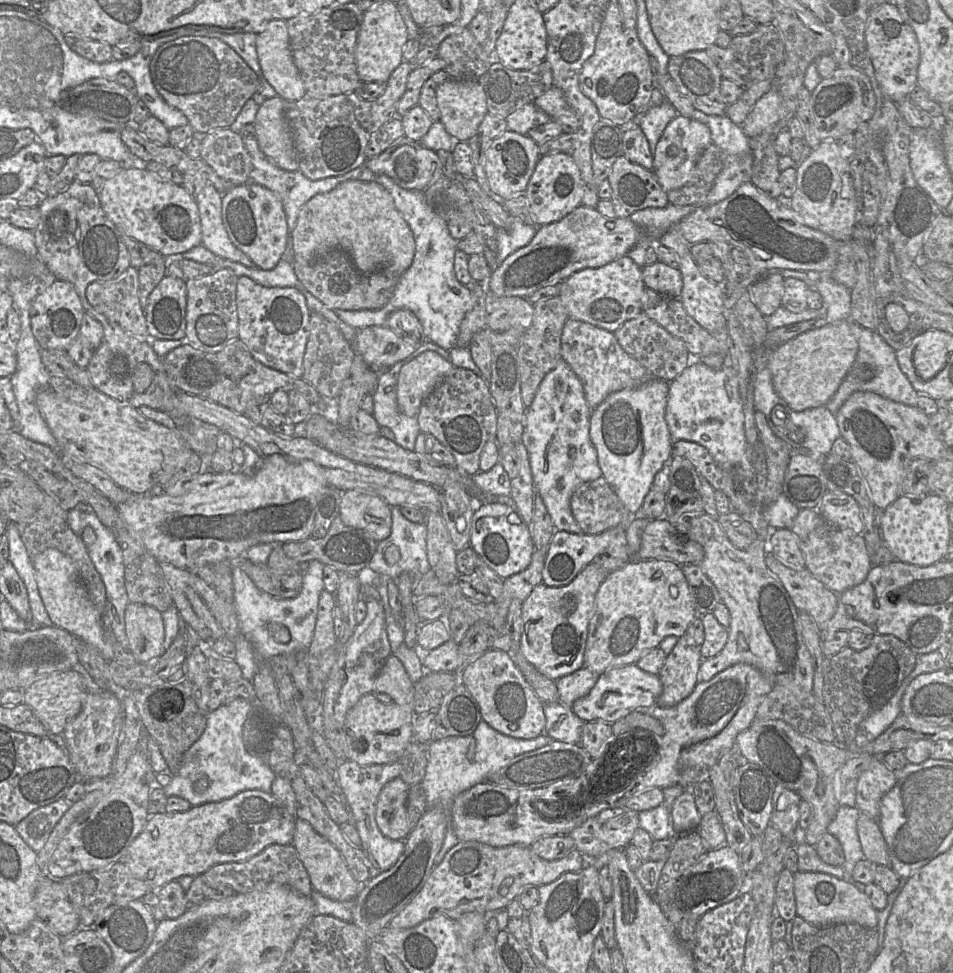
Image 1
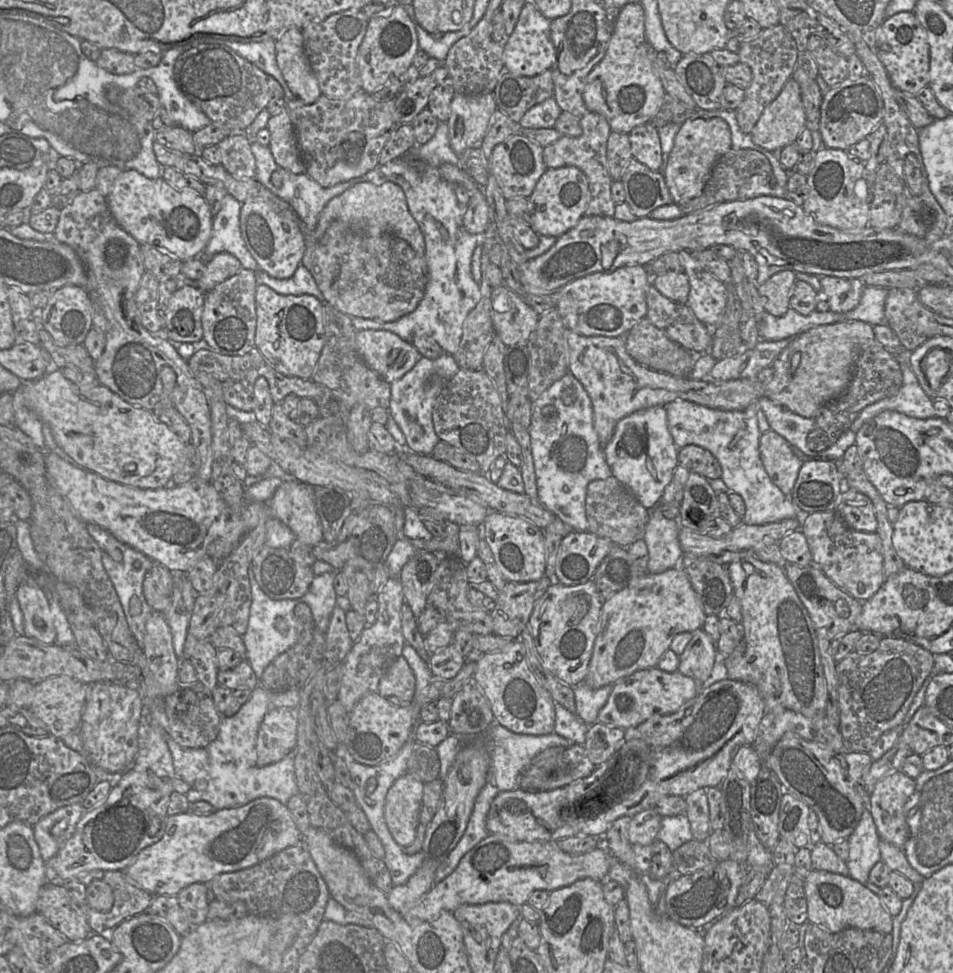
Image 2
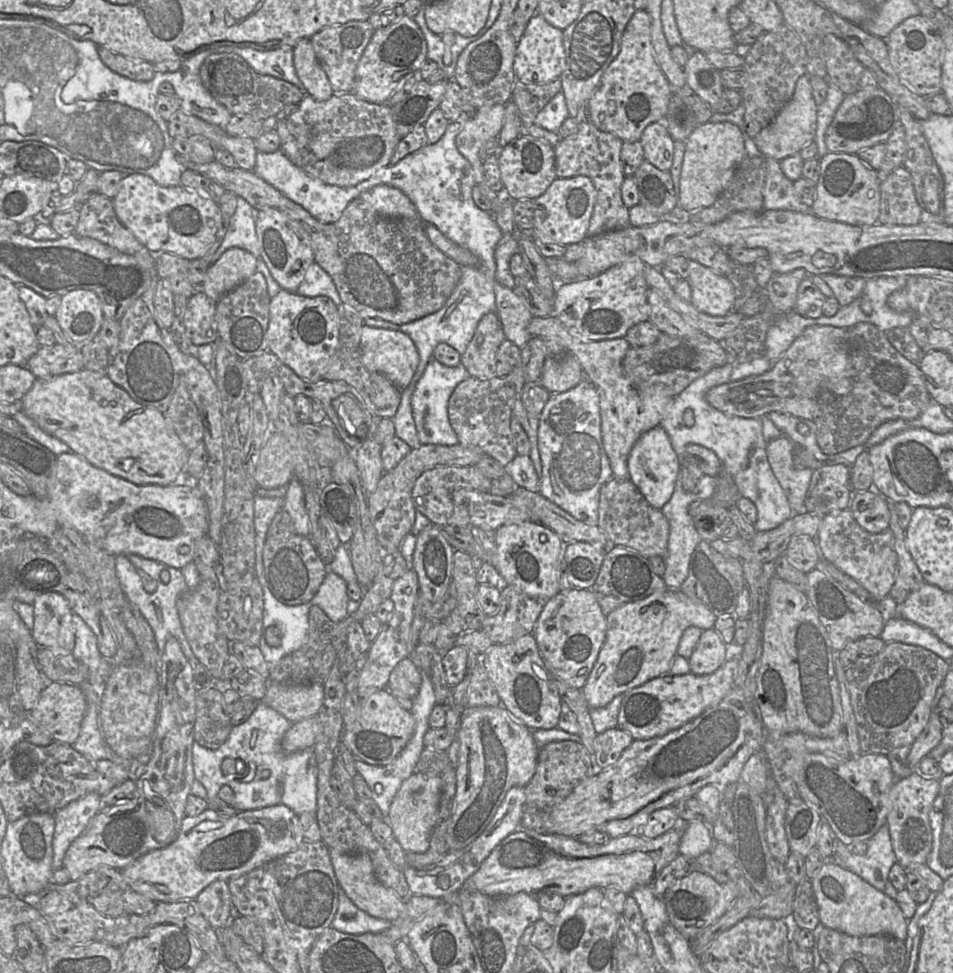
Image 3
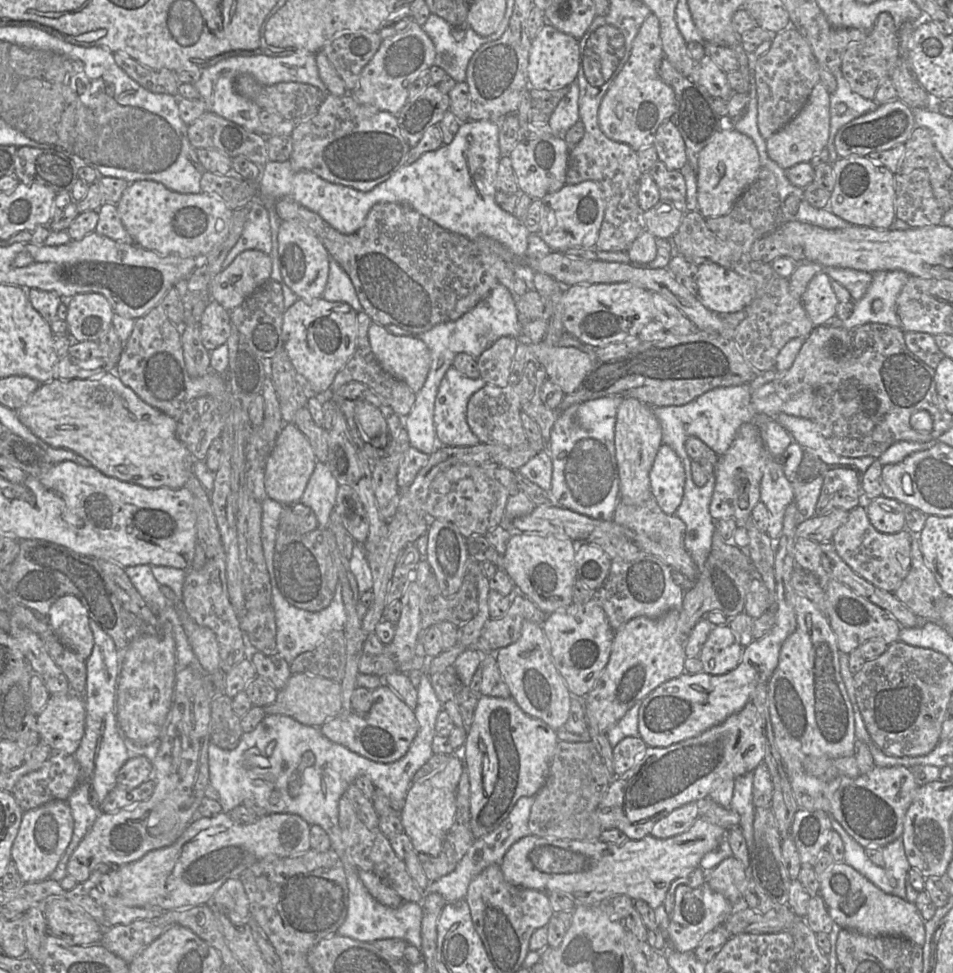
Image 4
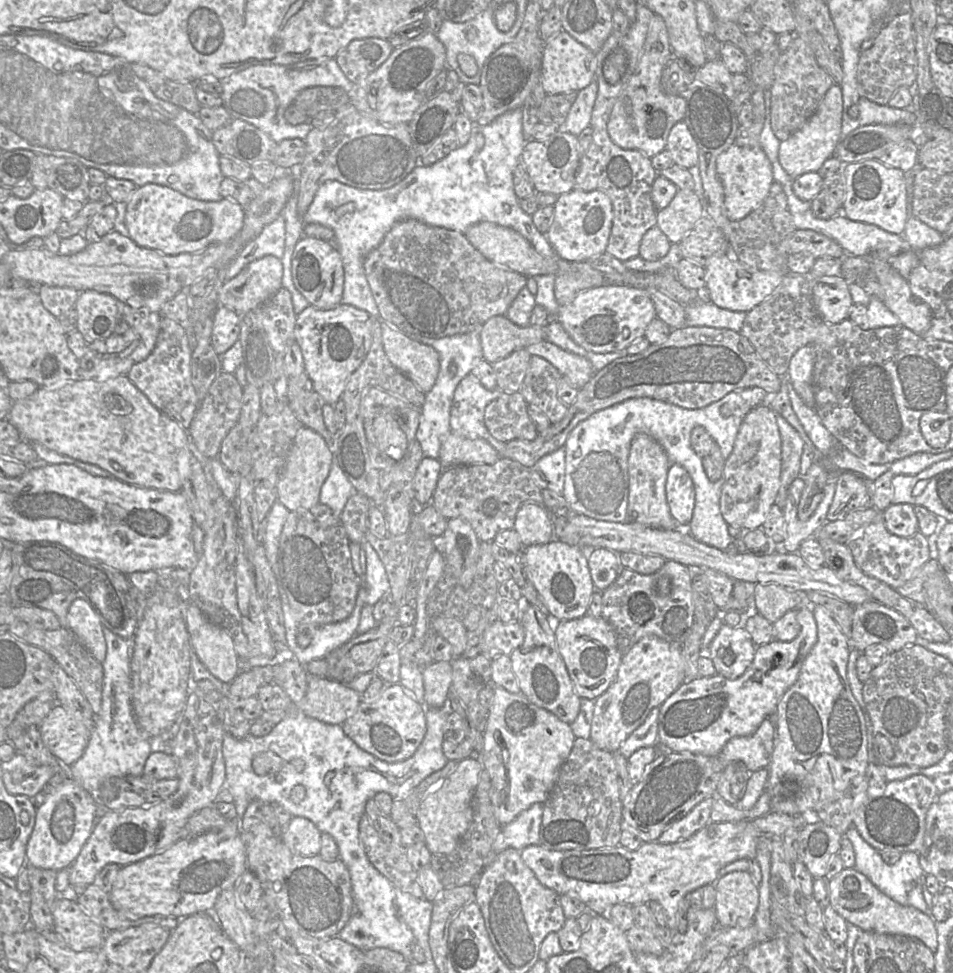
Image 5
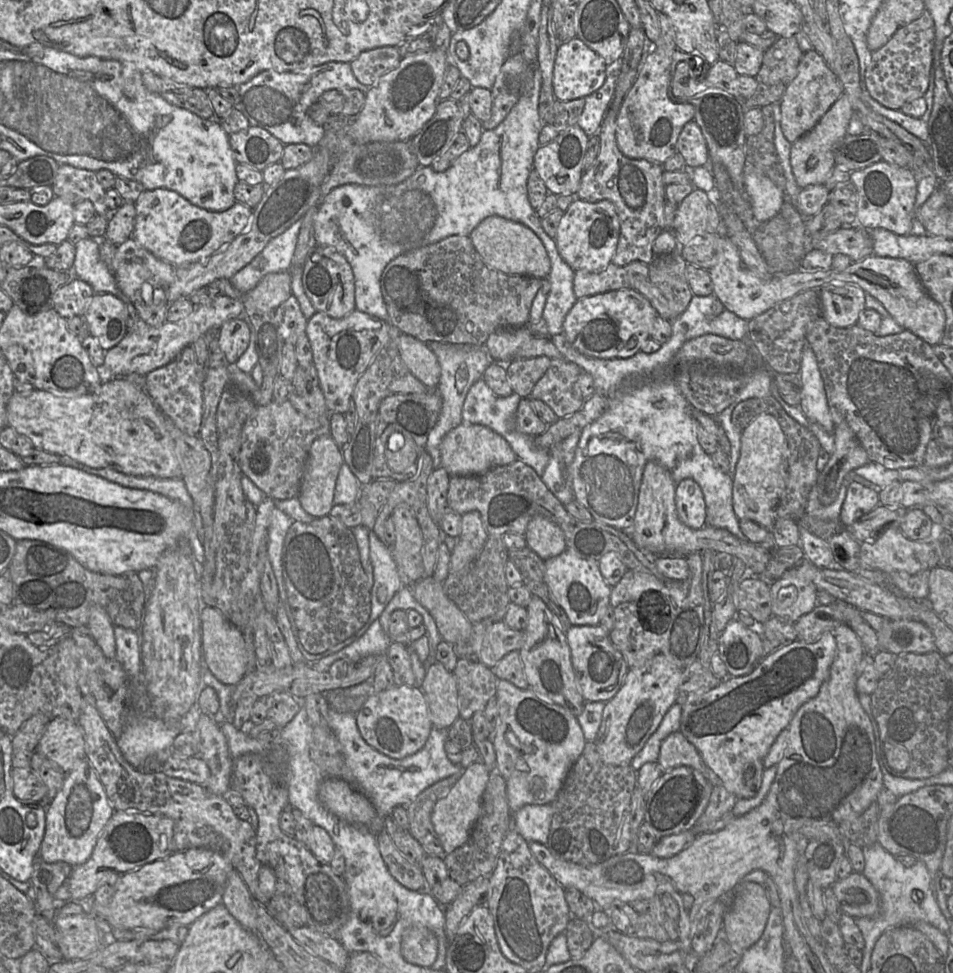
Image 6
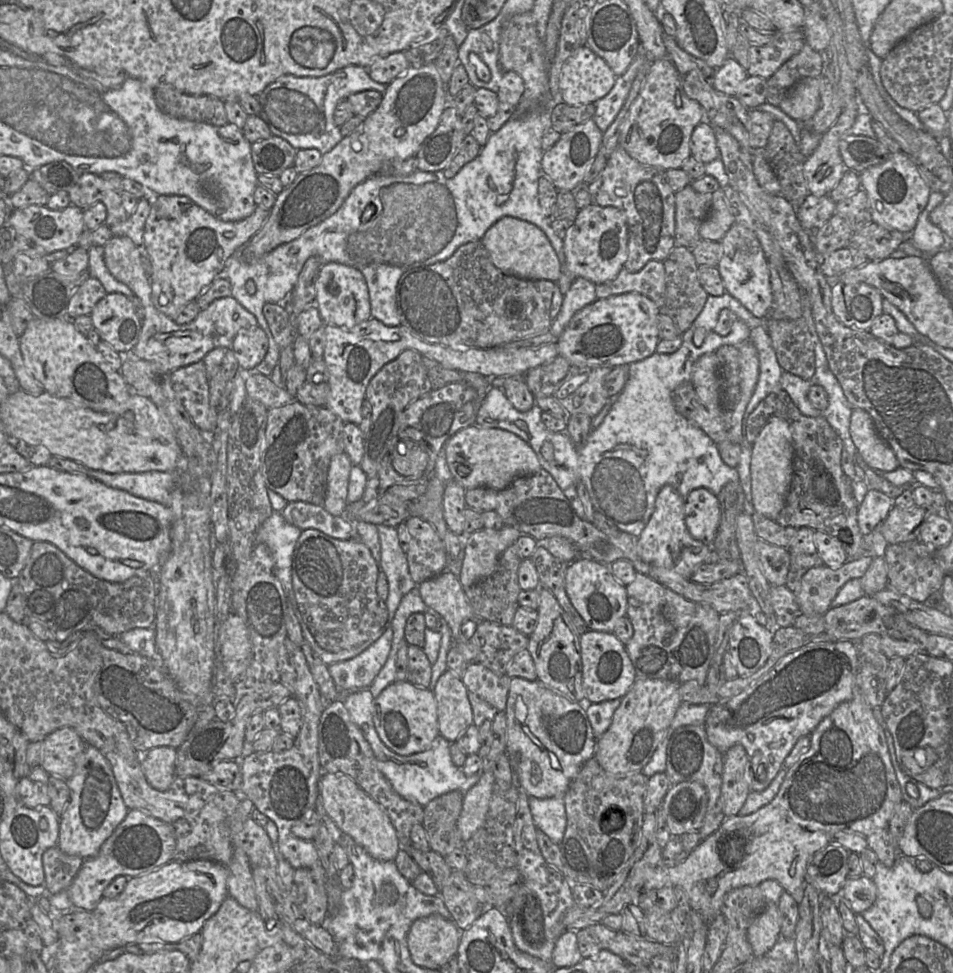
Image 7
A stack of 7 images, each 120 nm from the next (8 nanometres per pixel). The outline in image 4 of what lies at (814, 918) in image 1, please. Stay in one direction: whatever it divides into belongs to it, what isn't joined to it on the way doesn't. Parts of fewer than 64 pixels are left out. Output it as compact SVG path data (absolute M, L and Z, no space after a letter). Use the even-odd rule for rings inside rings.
M835 862L819 877L819 881L819 896L840 928L868 936L900 936L920 947L925 944L925 921L915 904L885 893L845 862Z

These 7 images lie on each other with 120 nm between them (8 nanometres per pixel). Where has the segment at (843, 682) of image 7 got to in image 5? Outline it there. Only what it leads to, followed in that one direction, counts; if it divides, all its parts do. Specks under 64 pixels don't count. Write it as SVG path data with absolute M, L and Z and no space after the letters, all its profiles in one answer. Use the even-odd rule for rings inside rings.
M810 606L796 609L796 617L800 626L798 636L791 641L774 639L757 646L752 663L741 676L729 679L715 674L706 677L698 676L683 682L658 708L658 744L668 751L688 751L715 756L730 739L752 735L765 719L774 714L784 693L796 682L802 661L817 641L817 625ZM741 761L730 763L718 781L715 796L735 805L745 793L747 781L752 773Z

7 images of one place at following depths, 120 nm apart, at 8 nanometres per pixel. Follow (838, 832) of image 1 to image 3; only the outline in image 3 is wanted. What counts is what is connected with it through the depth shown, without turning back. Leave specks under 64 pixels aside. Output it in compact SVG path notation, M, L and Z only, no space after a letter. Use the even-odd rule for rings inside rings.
M884 825L869 839L864 855L852 854L846 844L834 835L835 854L843 862L844 868L861 877L868 884L895 899L898 890L888 880L892 866L897 863L888 827Z

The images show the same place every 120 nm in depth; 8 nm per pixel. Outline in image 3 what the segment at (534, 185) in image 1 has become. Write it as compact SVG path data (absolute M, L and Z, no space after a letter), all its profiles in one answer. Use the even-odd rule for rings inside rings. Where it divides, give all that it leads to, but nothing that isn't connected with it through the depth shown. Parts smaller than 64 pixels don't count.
M557 177L541 196L533 200L535 204L534 235L544 243L564 246L582 242L587 237L596 198L597 192L588 177Z

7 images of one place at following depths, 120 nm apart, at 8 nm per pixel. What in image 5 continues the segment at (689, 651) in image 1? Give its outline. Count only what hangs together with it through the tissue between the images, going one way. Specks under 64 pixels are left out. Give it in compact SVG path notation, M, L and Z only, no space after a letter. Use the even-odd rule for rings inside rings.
M724 624L704 654L713 662L716 675L734 679L750 666L756 647L747 630Z

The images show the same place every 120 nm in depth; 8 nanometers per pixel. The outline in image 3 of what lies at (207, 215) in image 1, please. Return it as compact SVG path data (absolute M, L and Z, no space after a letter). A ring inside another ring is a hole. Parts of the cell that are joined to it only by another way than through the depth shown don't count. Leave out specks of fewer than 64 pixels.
M241 197L237 198L235 213L231 217L223 240L215 254L208 256L212 264L228 249L236 247L250 252L257 259L257 268L260 261L260 243L256 234L257 209L252 207Z

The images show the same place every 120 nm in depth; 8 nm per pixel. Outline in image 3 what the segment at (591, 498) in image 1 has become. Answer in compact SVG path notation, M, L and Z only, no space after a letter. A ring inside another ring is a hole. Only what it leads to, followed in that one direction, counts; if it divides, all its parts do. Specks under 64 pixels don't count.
M613 477L599 492L597 526L605 533L611 546L634 550L645 557L664 557L670 532L669 522L661 510L652 507L629 480Z

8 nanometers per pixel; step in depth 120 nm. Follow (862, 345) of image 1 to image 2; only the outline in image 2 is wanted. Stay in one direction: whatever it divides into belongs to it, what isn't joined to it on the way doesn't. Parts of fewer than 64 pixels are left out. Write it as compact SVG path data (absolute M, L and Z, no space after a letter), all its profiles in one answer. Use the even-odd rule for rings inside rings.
M907 350L893 355L903 373L903 383L897 394L865 407L851 424L850 430L856 432L865 422L885 410L919 419L936 417L933 400L925 393L910 366L910 352Z

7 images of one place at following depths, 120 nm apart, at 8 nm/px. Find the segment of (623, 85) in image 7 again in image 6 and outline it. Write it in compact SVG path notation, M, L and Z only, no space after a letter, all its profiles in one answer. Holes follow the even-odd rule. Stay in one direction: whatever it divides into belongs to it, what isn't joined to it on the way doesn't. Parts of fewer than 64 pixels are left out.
M622 58L607 66L607 78L604 84L594 93L585 97L585 106L577 125L590 137L598 135L603 119L611 107L615 89L622 67Z

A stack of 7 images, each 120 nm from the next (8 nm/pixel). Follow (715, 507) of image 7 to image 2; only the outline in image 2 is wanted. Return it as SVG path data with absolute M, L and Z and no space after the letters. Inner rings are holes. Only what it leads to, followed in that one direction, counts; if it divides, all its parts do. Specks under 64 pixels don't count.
M665 406L639 410L622 418L616 424L609 442L603 446L612 476L626 486L647 509L659 504L665 487L672 481L679 465L678 450L668 428Z

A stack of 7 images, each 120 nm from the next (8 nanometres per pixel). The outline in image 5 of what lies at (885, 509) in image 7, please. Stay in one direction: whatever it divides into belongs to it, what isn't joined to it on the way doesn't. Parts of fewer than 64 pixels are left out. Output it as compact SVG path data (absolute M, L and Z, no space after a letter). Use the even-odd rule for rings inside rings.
M842 471L835 478L835 493L827 513L828 521L844 519L849 513L871 507L871 492L853 471Z

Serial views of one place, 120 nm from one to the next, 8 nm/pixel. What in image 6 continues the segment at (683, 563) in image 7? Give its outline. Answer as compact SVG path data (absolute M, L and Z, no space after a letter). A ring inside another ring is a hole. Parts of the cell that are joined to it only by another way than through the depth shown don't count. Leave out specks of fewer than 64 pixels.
M655 461L646 463L639 490L634 524L631 537L637 546L652 556L682 556L703 553L705 550L725 552L726 538L732 538L730 532L711 526L692 529L683 524L676 511L675 486L670 472Z

